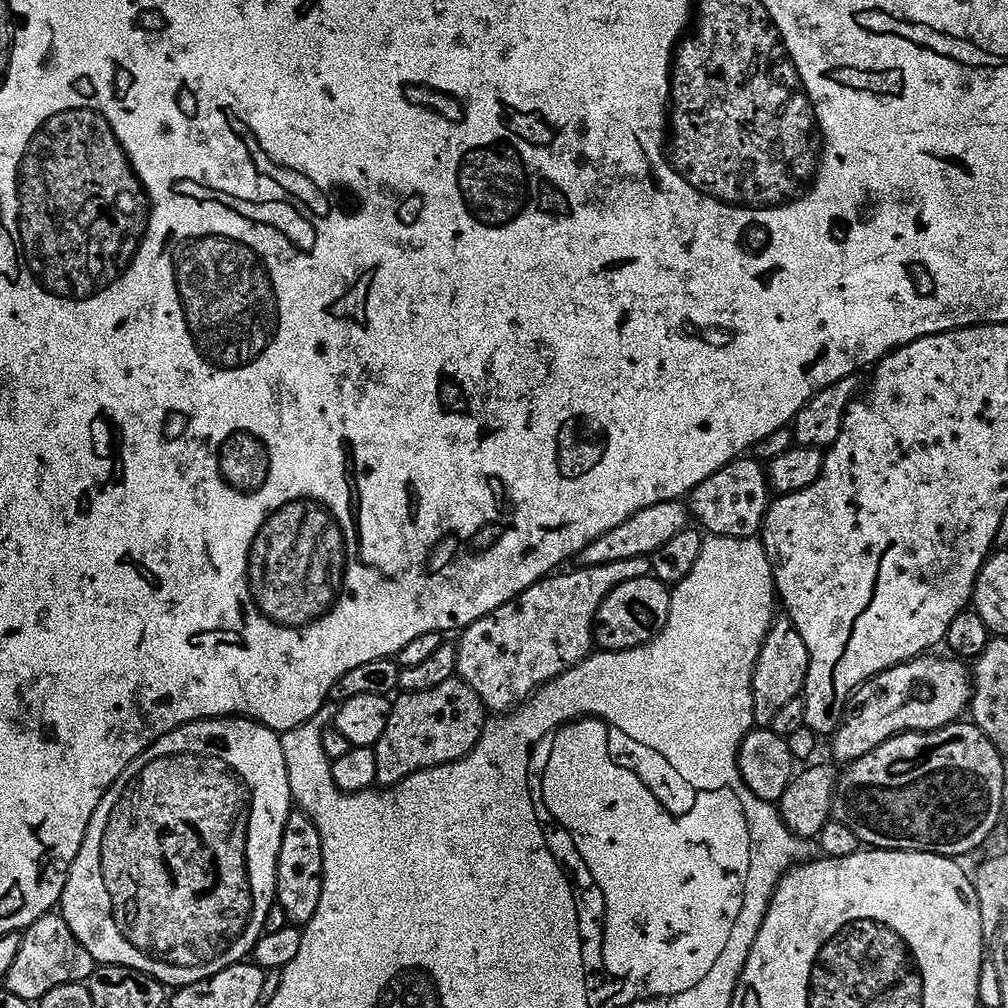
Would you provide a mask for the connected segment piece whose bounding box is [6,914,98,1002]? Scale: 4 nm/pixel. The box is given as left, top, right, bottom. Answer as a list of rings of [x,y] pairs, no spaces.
[[[49,914],[24,929],[18,958],[14,958],[14,966],[10,966],[6,988],[18,998],[36,1002],[57,982],[88,981],[97,966],[90,953],[76,941],[63,915]]]

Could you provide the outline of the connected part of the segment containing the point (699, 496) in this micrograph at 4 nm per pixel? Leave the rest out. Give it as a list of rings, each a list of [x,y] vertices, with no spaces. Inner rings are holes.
[[[792,446],[787,452],[782,453],[770,460],[767,465],[768,476],[764,473],[765,466],[756,458],[737,458],[731,464],[727,464],[721,472],[714,473],[709,480],[704,480],[697,488],[692,489],[690,493],[690,512],[693,517],[696,516],[709,528],[712,534],[756,534],[761,531],[764,519],[770,507],[770,499],[768,500],[768,480],[772,483],[772,488],[776,494],[791,494],[793,492],[801,492],[803,488],[809,488],[811,484],[820,476],[820,471],[824,465],[824,456],[815,448],[805,448],[803,446]]]

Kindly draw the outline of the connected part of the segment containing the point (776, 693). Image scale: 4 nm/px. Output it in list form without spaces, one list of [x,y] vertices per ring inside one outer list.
[[[787,614],[777,615],[752,670],[752,715],[757,725],[772,726],[780,708],[801,695],[808,662],[808,651],[792,620]]]

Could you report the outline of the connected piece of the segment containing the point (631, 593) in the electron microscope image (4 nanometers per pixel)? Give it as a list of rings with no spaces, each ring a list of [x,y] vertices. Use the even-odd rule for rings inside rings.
[[[651,575],[641,580],[629,578],[605,598],[596,613],[594,640],[604,650],[627,650],[647,646],[668,627],[672,598],[669,585]]]

